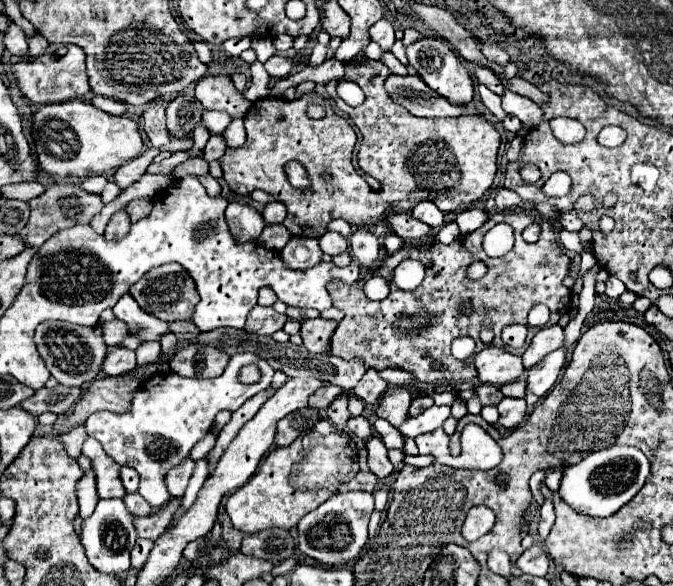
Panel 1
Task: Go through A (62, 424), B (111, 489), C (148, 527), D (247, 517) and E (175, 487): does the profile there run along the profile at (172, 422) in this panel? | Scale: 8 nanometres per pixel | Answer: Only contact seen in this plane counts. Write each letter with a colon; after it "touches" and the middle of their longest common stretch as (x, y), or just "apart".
A: touches (112, 411)
B: touches (103, 449)
C: touches (161, 506)
D: apart
E: touches (166, 473)

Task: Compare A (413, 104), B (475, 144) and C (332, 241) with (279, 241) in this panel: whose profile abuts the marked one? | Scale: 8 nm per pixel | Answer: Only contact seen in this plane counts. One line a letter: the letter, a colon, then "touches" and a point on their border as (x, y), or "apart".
A: apart
B: touches (287, 229)
C: apart

